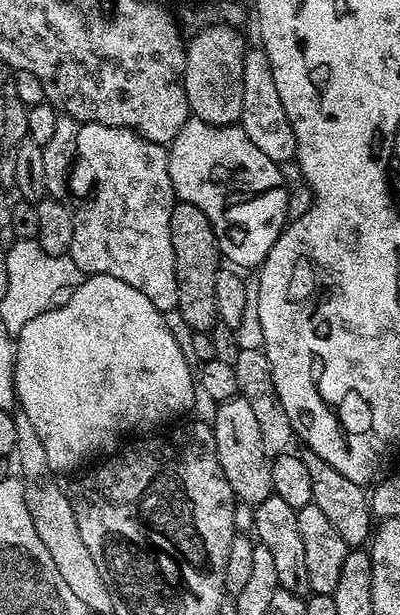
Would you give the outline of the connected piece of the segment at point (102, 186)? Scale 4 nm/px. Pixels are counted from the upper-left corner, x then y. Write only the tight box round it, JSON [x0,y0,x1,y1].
[68,122,178,312]

